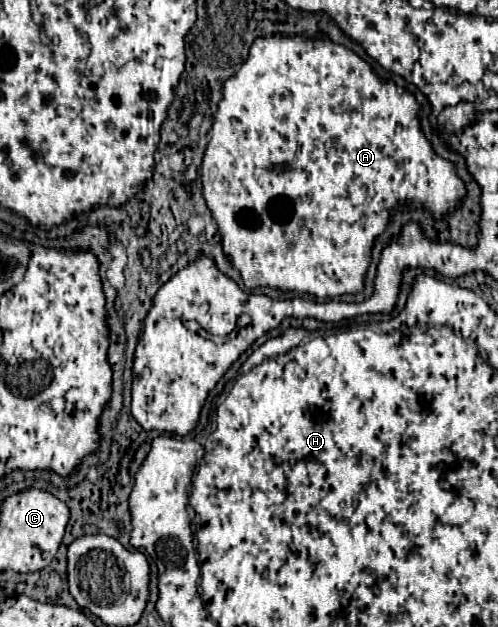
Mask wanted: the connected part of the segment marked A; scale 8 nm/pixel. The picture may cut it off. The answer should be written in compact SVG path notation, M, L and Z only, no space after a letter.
M265 37L255 39L249 51L249 59L243 63L239 73L225 81L223 99L219 101L215 123L211 129L211 141L207 145L203 165L201 165L201 179L203 179L203 197L207 207L211 209L219 233L223 237L223 251L231 257L231 263L239 269L245 285L249 289L255 287L277 287L283 291L299 291L309 293L315 297L337 297L343 293L359 293L363 289L363 277L369 267L369 251L373 239L385 231L389 215L397 201L407 199L411 205L421 205L439 219L447 209L453 209L459 199L465 197L465 185L455 175L453 163L437 157L423 137L417 119L417 101L413 95L405 93L393 81L381 81L371 73L369 65L355 55L353 51L345 49L343 45L335 45L327 39L313 39L303 41L301 37Z

